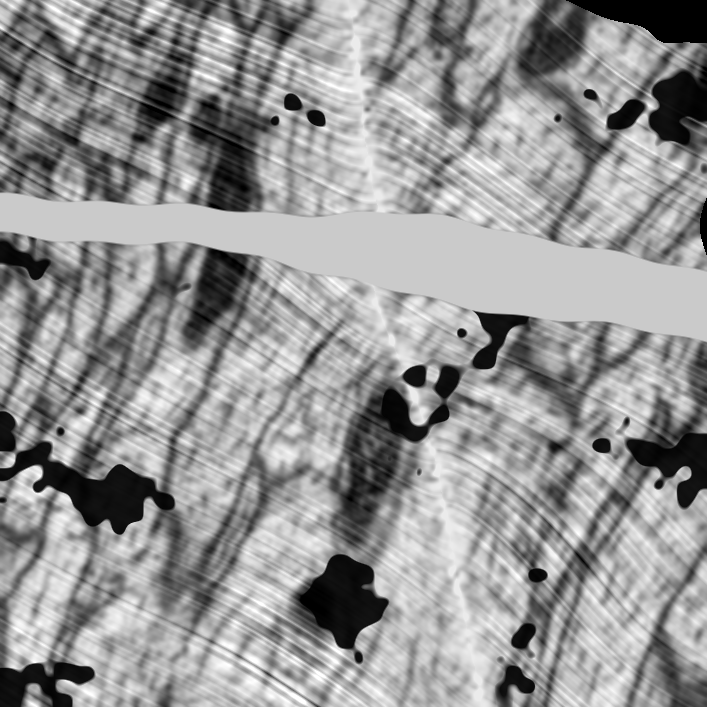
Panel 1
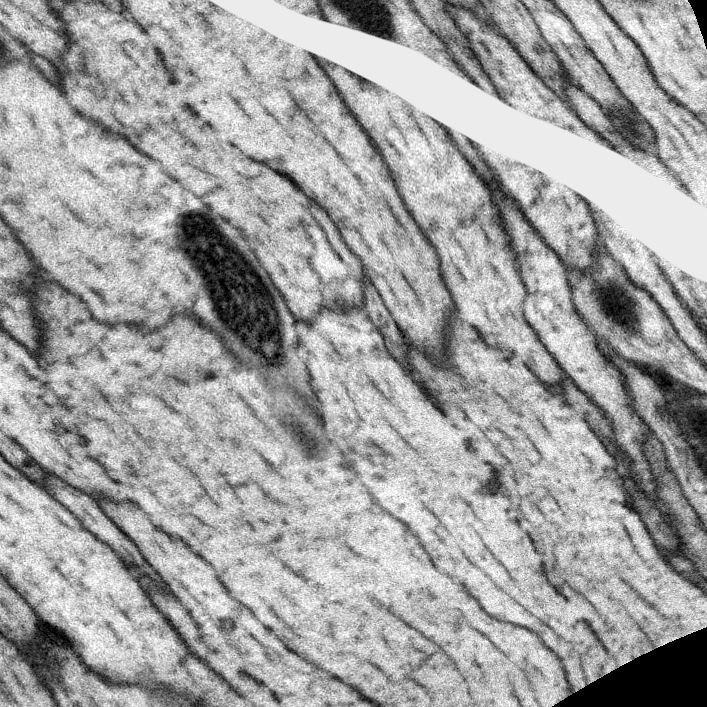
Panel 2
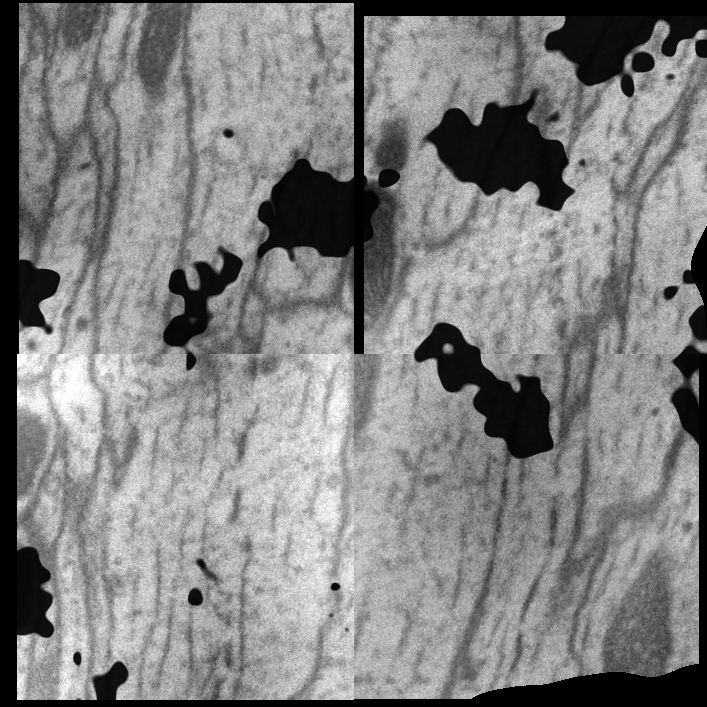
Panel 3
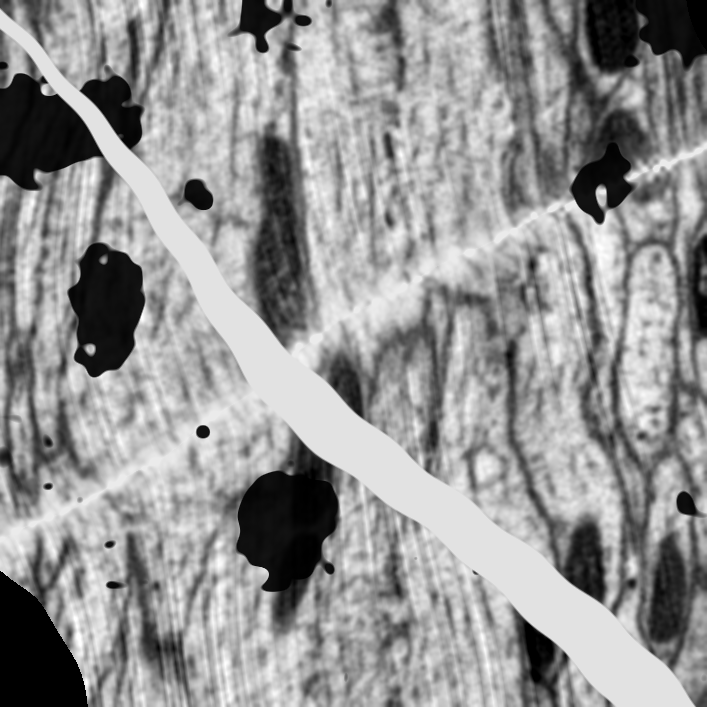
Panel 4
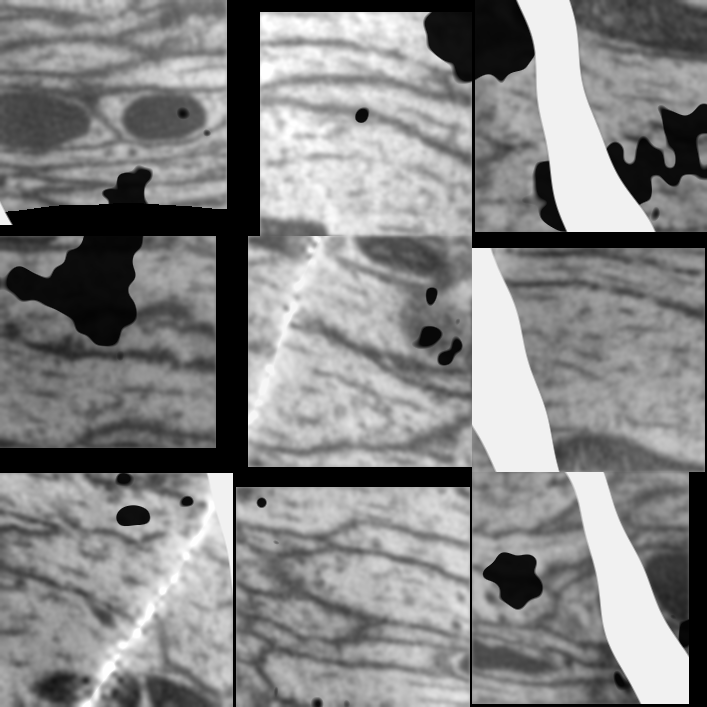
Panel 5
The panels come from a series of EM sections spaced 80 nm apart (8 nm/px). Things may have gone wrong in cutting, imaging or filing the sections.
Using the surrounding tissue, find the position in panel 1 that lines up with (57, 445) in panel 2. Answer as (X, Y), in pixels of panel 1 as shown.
(584, 487)

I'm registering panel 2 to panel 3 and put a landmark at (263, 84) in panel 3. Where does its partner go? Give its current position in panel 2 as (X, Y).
(242, 86)

